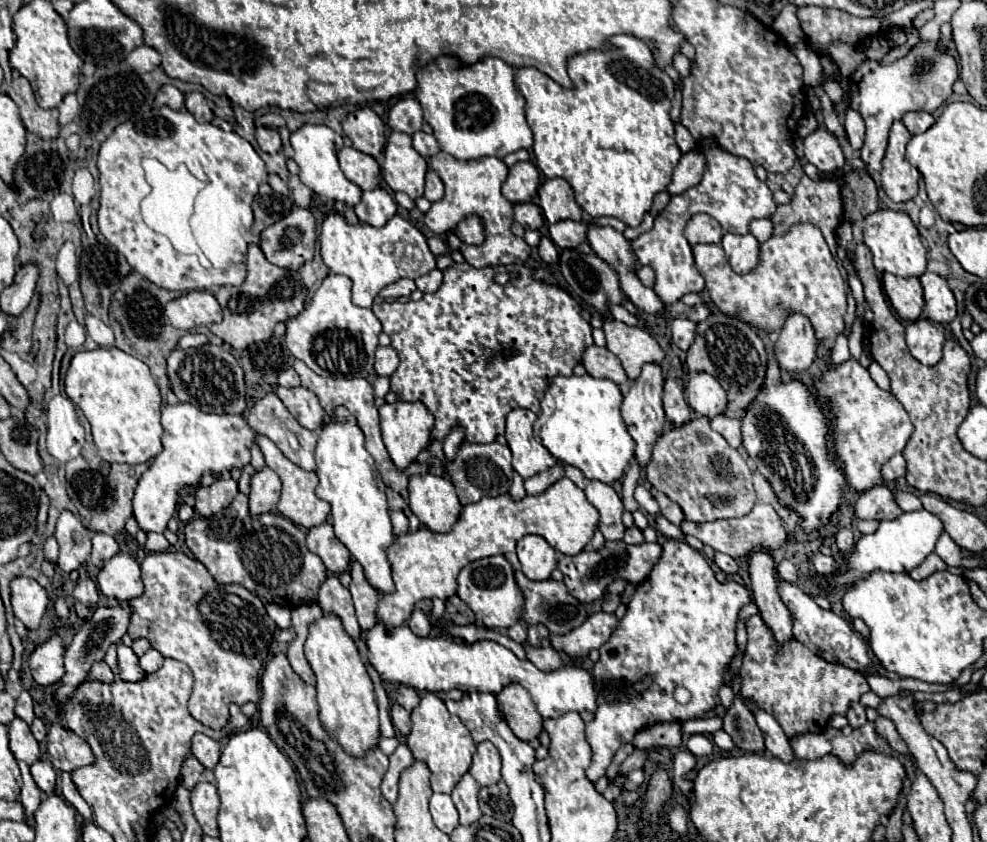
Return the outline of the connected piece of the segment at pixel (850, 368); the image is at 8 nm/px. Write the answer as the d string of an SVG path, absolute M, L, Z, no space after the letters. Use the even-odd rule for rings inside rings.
M855 318L848 341L851 360L839 364L835 370L825 372L821 382L817 384L817 396L835 400L837 404L837 418L835 418L835 428L833 428L835 454L839 456L843 464L849 486L857 492L863 492L883 482L879 474L881 464L887 462L893 454L901 452L913 432L911 420L905 408L901 406L901 402L891 392L881 390L871 380L867 368L863 368L859 363L863 352L863 328L864 319Z

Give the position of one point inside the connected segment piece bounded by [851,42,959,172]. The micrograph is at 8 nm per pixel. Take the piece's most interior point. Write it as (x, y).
(921, 80)

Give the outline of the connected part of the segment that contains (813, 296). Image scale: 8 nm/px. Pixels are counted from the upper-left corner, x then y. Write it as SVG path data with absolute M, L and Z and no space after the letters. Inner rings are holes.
M811 224L793 226L785 236L773 236L760 244L759 264L753 276L737 276L725 262L725 252L719 244L695 244L693 256L699 274L705 278L715 306L729 314L743 318L743 322L763 328L777 330L783 326L783 318L789 312L805 314L817 332L819 346L831 350L835 338L843 330L843 314L847 310L845 282L839 274L837 262L831 256L823 234ZM775 286L775 290L771 290Z

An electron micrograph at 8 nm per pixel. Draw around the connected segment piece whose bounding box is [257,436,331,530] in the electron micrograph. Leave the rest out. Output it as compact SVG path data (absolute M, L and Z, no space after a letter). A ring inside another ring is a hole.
M257 436L257 444L261 446L261 452L263 452L263 456L265 456L267 466L273 468L273 470L279 474L281 482L283 482L281 500L279 500L279 506L277 506L279 512L281 512L281 516L289 518L291 522L295 522L297 526L303 526L303 528L307 528L307 530L309 530L309 528L315 528L315 526L319 526L319 524L325 524L327 518L329 518L329 514L331 514L331 508L329 508L329 504L327 504L325 500L319 500L319 498L315 496L315 486L317 486L317 482L319 482L317 474L315 474L315 472L307 472L307 470L295 466L291 460L287 460L287 458L281 454L281 450L279 450L269 438Z

